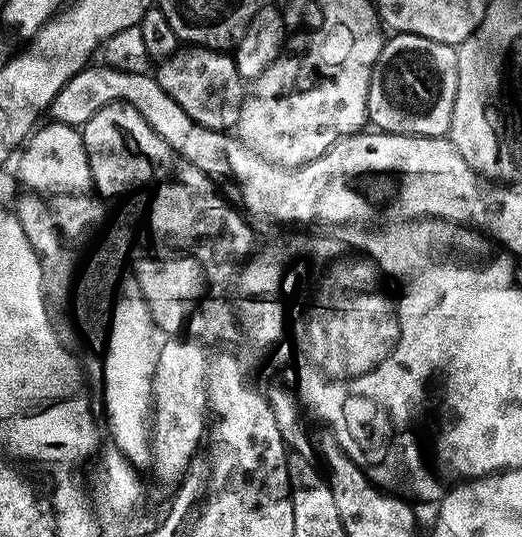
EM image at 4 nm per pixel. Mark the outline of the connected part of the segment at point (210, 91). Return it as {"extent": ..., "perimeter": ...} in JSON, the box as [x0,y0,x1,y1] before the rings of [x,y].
{"extent":[156,46,244,129],"perimeter":[[[190,46],[185,50],[175,52],[169,60],[157,65],[156,79],[159,86],[201,128],[233,129],[238,122],[238,107],[244,95],[244,81],[234,64],[233,55],[201,46]]]}

